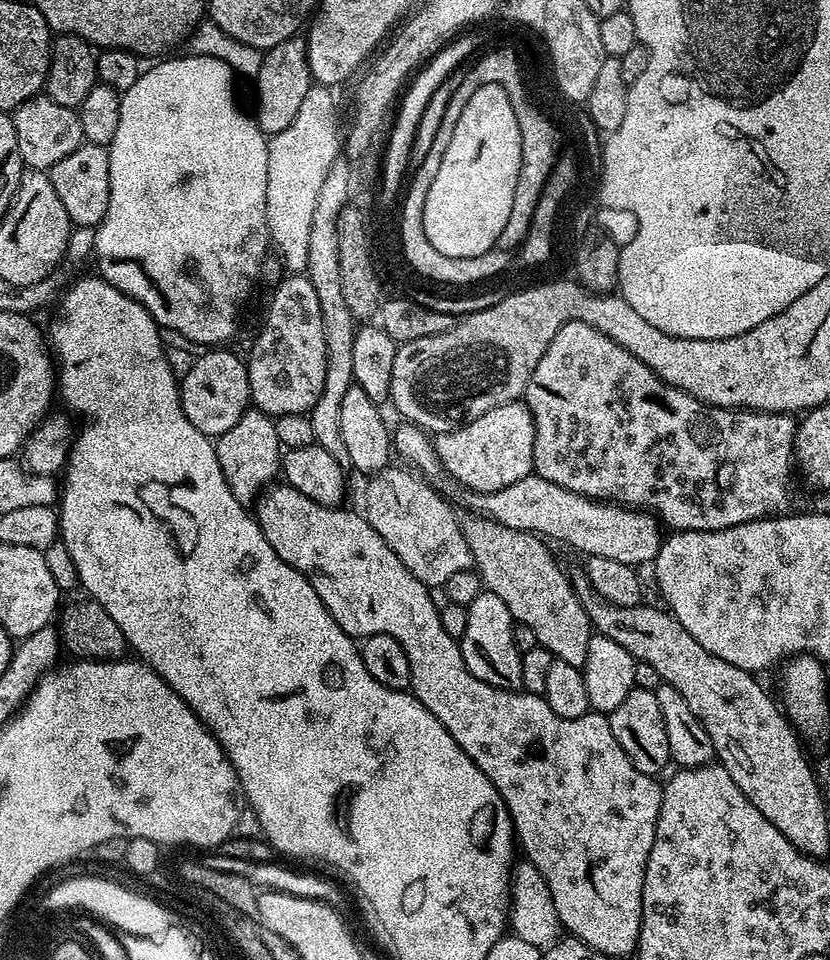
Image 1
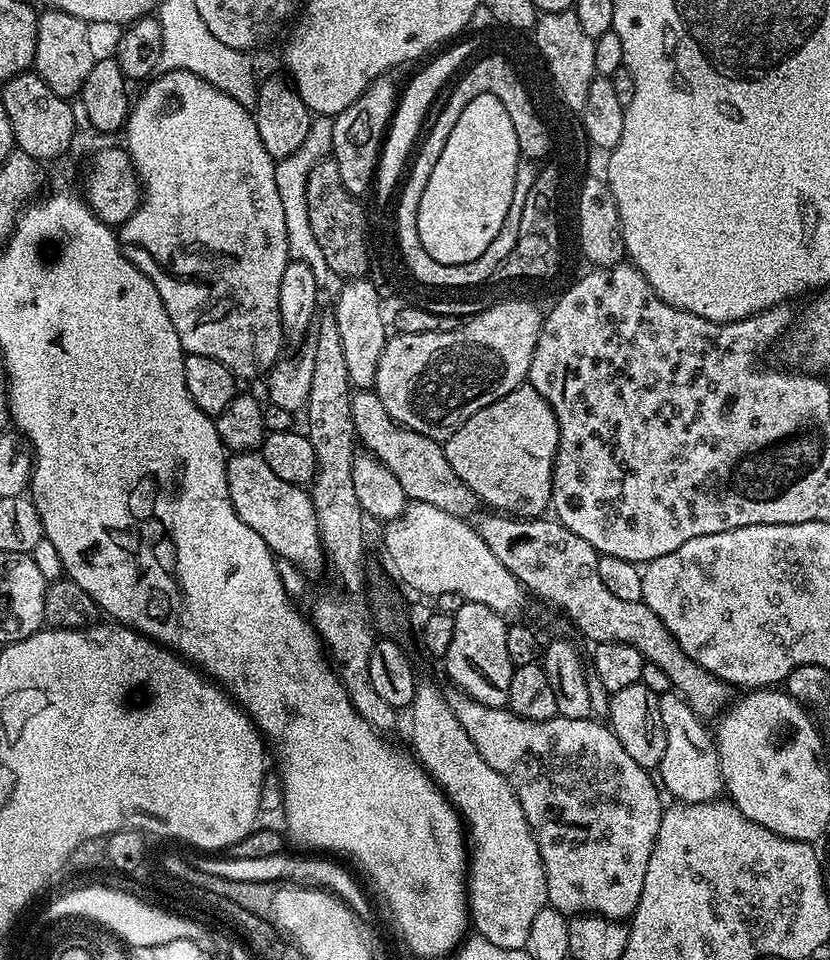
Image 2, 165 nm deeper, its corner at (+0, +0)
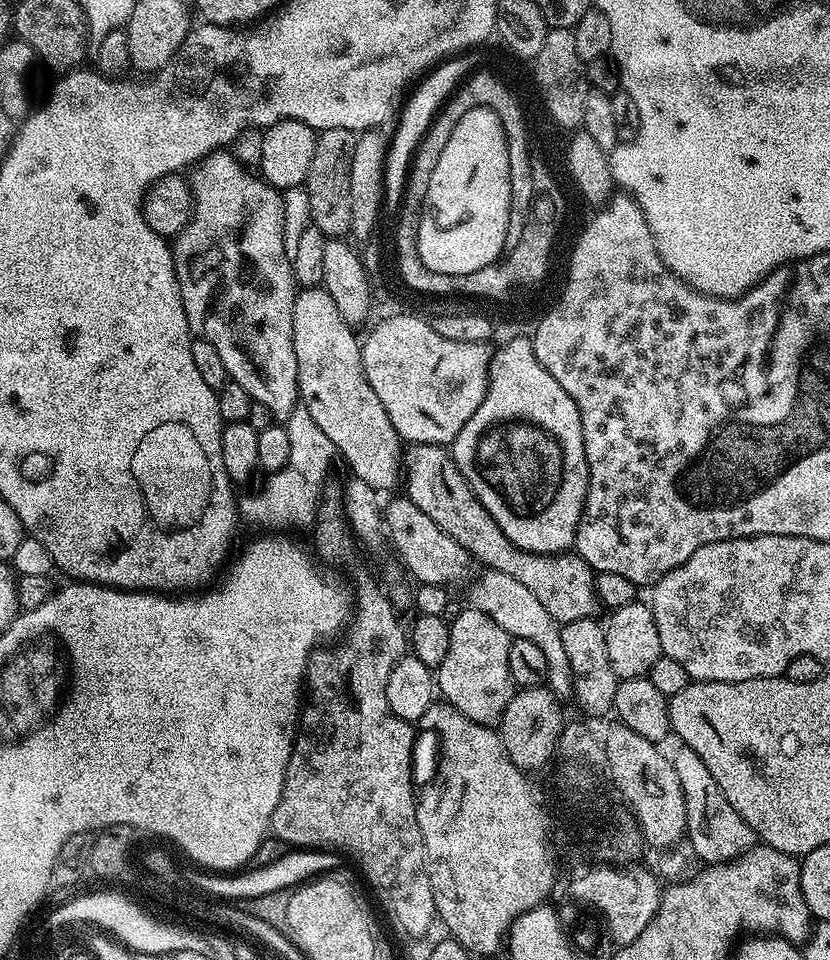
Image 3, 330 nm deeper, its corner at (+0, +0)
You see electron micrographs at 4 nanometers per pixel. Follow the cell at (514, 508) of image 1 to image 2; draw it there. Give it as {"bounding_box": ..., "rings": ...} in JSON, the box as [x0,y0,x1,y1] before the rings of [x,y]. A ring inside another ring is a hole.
{"bounding_box":[352,390,482,518],"rings":[[[360,390],[353,395],[352,421],[356,439],[363,451],[379,458],[382,466],[386,466],[386,470],[398,478],[409,501],[426,502],[455,516],[472,518],[477,515],[476,507],[481,507],[482,501],[476,497],[474,490],[470,490],[470,486],[466,486],[466,482],[462,482],[462,478],[458,478],[458,474],[454,474],[454,466],[446,462],[443,443],[426,434],[403,428],[398,421],[390,418],[376,391]]]}

